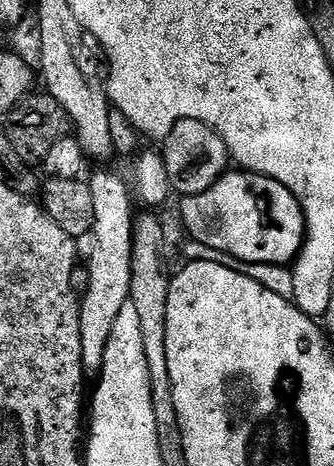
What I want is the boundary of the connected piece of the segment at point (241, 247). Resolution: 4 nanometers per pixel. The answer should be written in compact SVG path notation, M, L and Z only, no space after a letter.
M228 170L213 186L209 186L209 190L182 197L183 224L188 232L186 235L205 246L213 246L213 250L221 250L238 260L248 260L256 266L290 265L303 248L303 207L292 192L287 191L285 186L276 184L273 178L264 176L261 180L268 192L263 213L259 216L259 208L255 204L247 208L247 244L243 241L243 184L260 183L260 180L258 172Z

